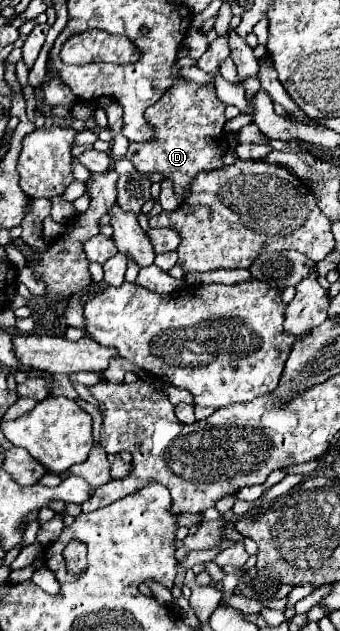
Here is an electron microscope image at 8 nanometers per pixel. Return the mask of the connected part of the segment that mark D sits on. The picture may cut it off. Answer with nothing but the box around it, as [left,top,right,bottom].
[126,38,230,202]

